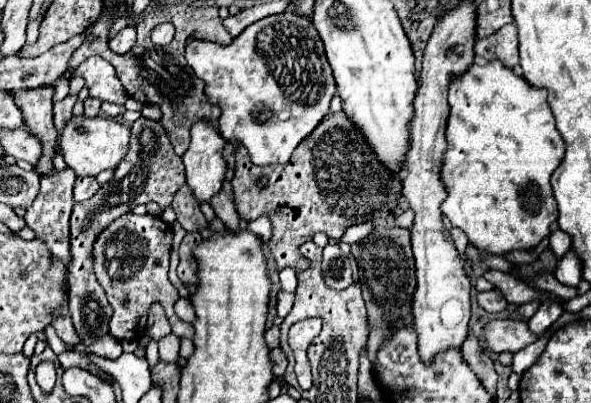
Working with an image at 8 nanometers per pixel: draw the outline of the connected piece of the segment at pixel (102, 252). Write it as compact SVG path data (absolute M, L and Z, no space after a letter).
M132 212L114 220L94 244L94 272L100 286L106 290L108 302L112 306L112 316L108 322L109 333L118 340L140 340L146 330L148 310L154 302L162 304L172 332L176 336L194 336L194 328L182 322L174 314L174 302L178 300L178 290L168 280L168 262L172 248L172 228L160 216L136 216Z

